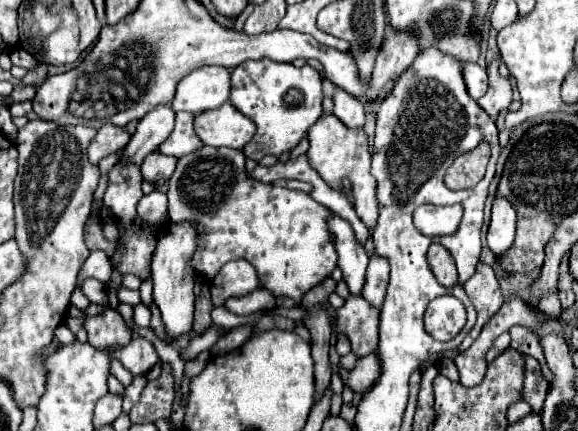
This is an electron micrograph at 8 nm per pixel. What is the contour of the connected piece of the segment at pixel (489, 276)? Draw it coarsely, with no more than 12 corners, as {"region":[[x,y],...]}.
{"region":[[489,264],[463,287],[477,311],[477,321],[459,345],[473,344],[482,327],[504,302]]}

